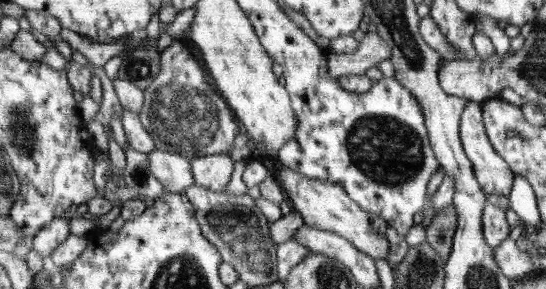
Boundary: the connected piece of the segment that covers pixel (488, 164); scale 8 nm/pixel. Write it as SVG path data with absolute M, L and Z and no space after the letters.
M470 100L466 103L465 111L461 115L460 125L461 143L464 145L466 155L473 162L477 179L486 194L498 195L508 199L513 186L514 172L510 169L508 162L496 153L492 143L488 139L488 134L484 129L482 107L480 102Z

